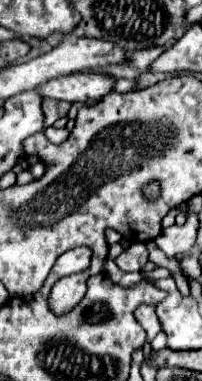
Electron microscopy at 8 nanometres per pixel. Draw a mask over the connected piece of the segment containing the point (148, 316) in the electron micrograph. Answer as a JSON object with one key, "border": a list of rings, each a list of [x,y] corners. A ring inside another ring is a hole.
{"border":[[[142,304],[134,310],[134,318],[136,322],[146,330],[146,341],[143,345],[143,353],[146,360],[150,359],[150,353],[152,351],[151,342],[156,337],[156,334],[160,332],[160,322],[158,322],[158,316],[156,316],[156,310],[154,306],[148,306],[148,304]]]}

